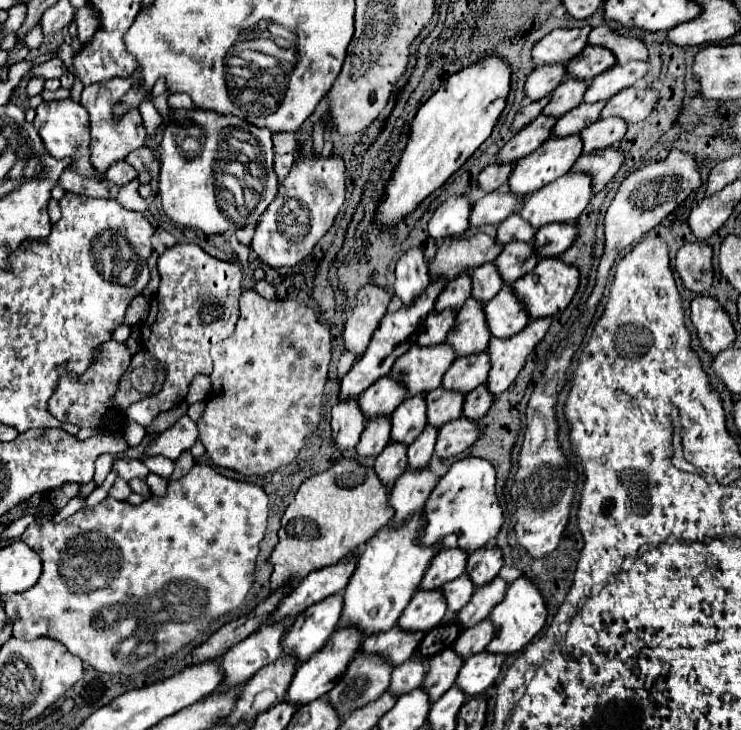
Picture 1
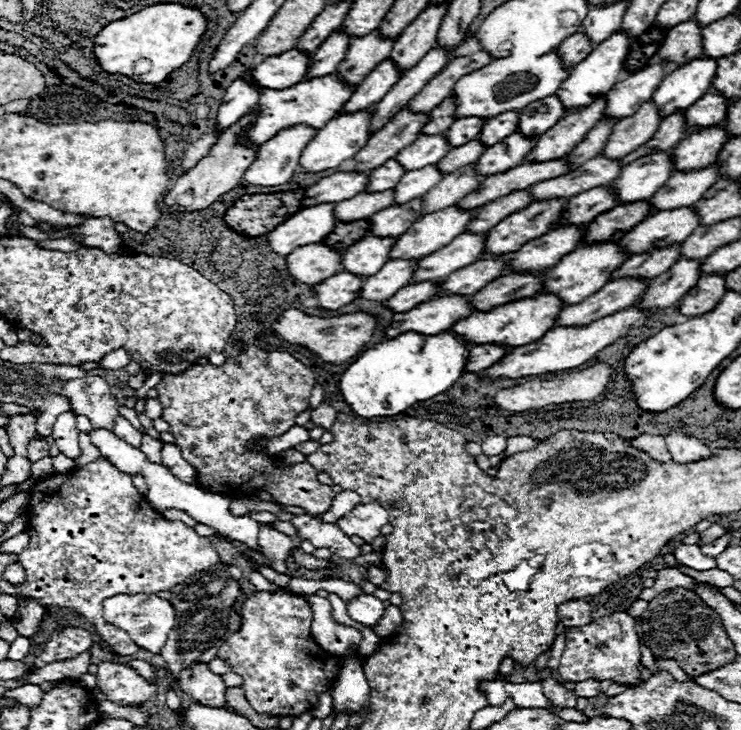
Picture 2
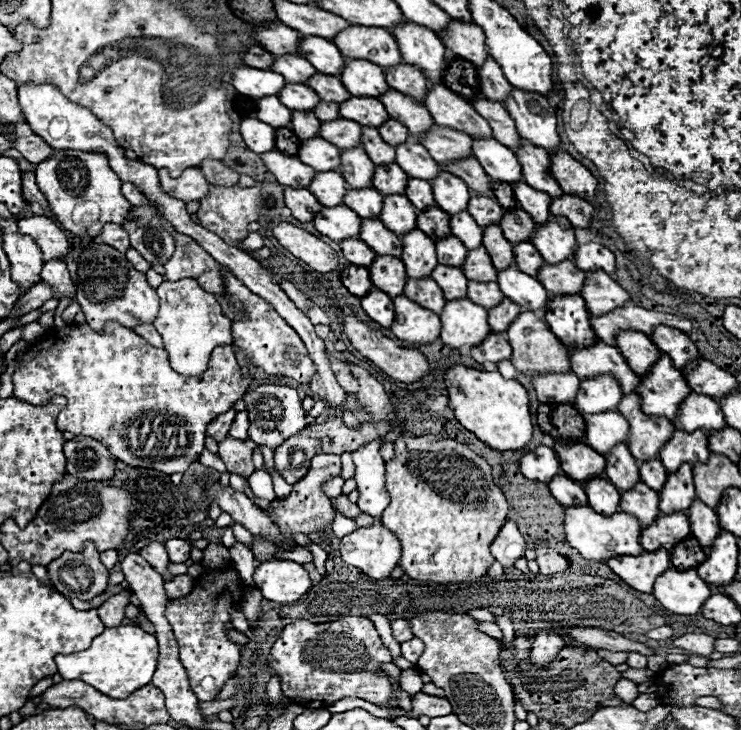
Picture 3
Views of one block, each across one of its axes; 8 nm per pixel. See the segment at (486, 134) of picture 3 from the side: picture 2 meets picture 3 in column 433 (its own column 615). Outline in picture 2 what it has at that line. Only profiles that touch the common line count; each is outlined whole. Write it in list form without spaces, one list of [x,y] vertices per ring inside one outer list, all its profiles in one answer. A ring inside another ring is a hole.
[[[668,62],[650,64],[646,66],[646,70],[638,70],[638,74],[632,74],[626,80],[614,84],[614,88],[606,94],[608,98],[606,116],[614,116],[618,120],[632,116],[642,102],[652,98],[654,90],[666,76],[666,66]]]

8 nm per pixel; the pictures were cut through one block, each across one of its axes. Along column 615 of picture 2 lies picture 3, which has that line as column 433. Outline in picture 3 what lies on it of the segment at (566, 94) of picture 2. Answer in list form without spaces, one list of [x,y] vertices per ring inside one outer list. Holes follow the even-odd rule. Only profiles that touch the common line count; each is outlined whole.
[[[408,20],[390,32],[394,34],[400,46],[404,62],[418,66],[430,84],[442,84],[440,78],[444,76],[444,66],[448,66],[444,58],[446,48],[442,40],[432,30],[426,30],[424,26],[418,26]]]

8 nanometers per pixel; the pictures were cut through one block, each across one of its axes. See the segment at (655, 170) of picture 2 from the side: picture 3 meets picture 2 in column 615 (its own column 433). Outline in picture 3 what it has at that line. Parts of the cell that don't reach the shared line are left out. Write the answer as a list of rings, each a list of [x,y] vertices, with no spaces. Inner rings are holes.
[[[442,172],[430,184],[434,190],[436,206],[440,210],[444,210],[448,214],[458,214],[458,212],[464,212],[468,208],[470,190],[468,190],[464,180],[456,178],[454,174]]]

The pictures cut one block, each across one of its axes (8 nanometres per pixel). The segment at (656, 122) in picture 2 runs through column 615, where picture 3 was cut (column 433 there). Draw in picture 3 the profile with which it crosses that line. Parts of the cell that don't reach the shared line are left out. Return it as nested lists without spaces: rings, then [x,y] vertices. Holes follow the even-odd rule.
[[[436,124],[420,138],[420,144],[424,144],[430,156],[442,166],[472,156],[472,142],[472,136],[468,138],[468,134],[460,134]]]

